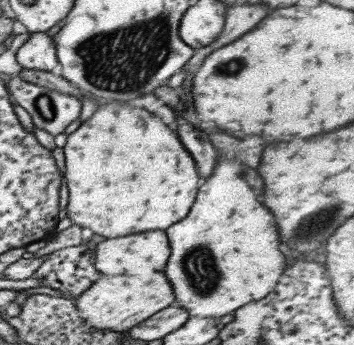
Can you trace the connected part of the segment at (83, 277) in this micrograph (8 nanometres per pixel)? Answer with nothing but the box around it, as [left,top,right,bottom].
[33,243,102,298]

